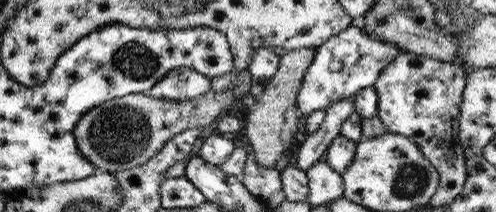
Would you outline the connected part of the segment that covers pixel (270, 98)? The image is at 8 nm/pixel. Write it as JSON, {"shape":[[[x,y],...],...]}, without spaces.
{"shape":[[[312,47],[287,51],[280,56],[277,72],[267,84],[258,89],[253,105],[244,114],[247,123],[245,140],[253,147],[255,162],[260,166],[273,166],[295,140],[296,134],[300,133],[297,98],[303,77],[309,72],[315,54],[316,50]]]}

